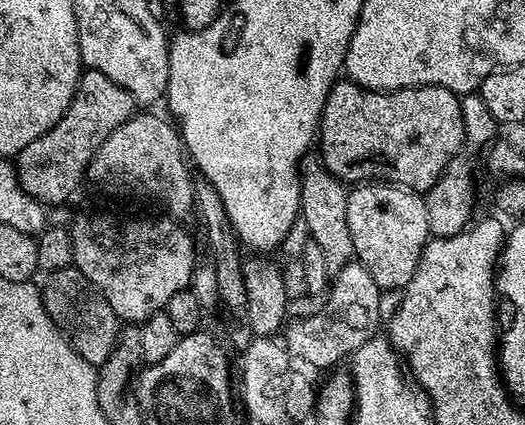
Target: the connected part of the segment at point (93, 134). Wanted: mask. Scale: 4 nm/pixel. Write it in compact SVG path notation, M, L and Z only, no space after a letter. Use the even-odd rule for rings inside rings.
M87 69L74 93L68 112L44 136L32 140L16 155L18 183L28 196L47 208L66 202L87 177L90 161L110 135L136 114L134 97L99 70Z

